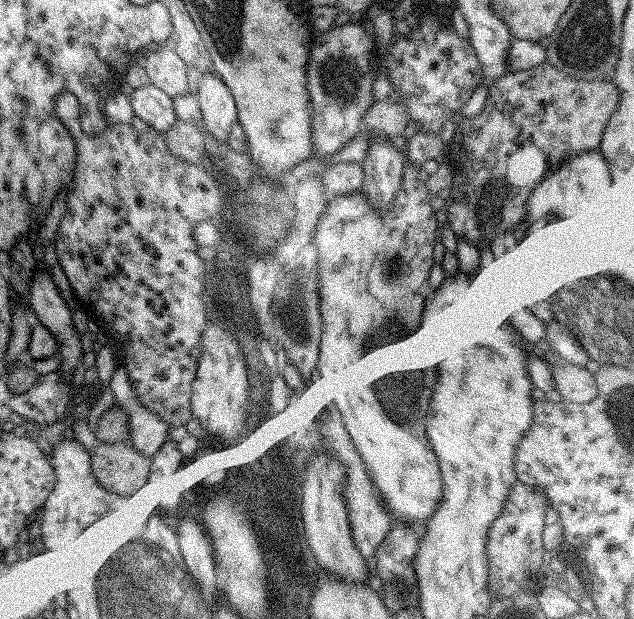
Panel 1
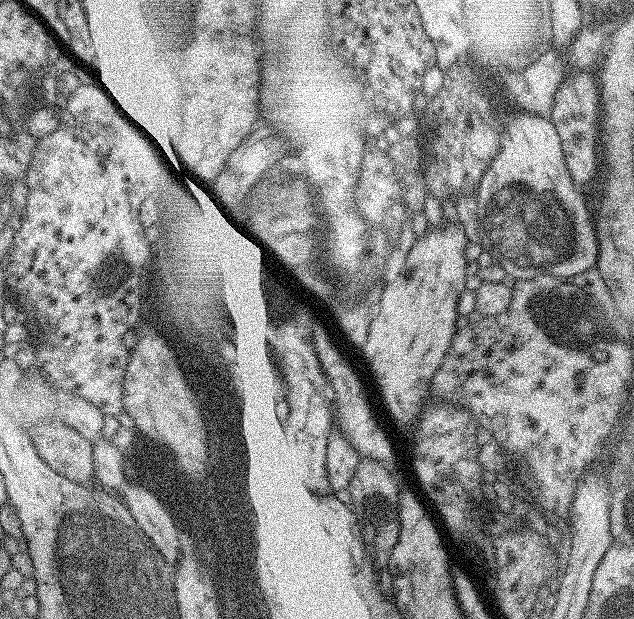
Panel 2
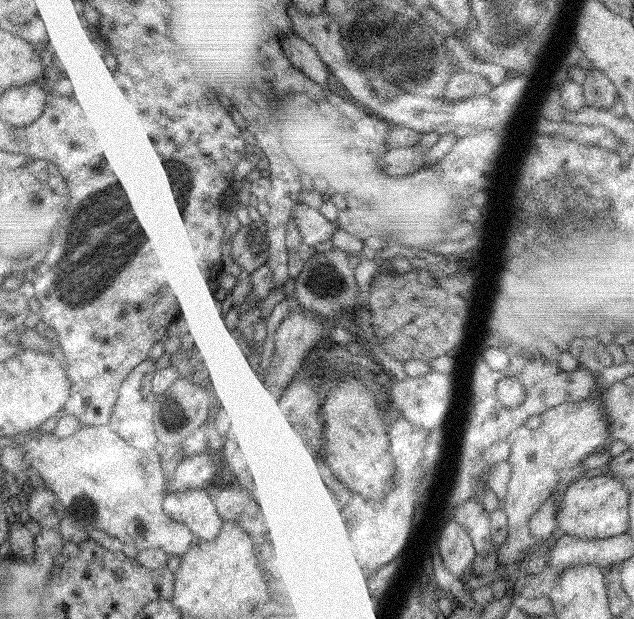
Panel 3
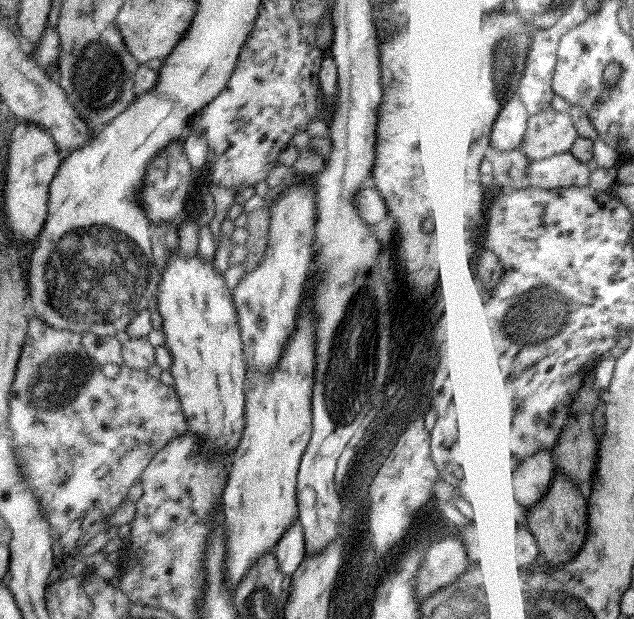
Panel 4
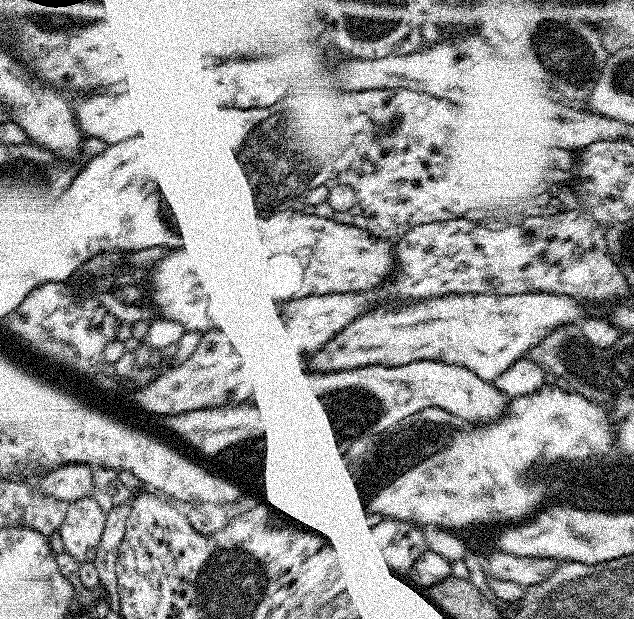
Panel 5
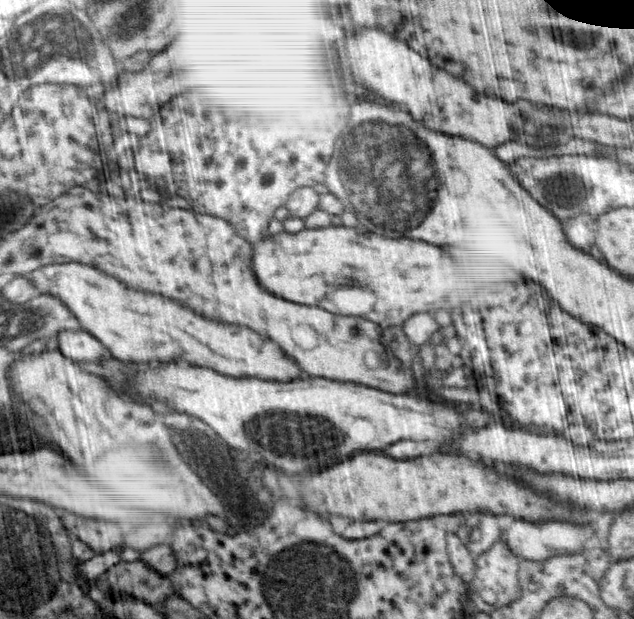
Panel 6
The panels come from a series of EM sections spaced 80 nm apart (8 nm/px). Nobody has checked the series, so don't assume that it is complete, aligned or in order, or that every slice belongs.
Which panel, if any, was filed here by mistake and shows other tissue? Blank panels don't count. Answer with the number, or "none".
3

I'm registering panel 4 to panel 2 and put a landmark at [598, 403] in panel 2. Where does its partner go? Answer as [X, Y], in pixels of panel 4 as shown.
[30, 469]

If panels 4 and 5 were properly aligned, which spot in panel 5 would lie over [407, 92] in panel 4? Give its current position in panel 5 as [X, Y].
[51, 432]

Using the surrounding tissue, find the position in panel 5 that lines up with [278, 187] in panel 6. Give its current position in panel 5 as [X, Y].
[370, 192]

